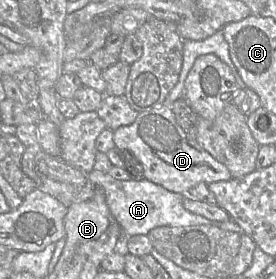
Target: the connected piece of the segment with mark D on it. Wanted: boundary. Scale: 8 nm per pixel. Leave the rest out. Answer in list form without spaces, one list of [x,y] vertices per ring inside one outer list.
[[[162,105],[138,113],[135,121],[113,131],[115,148],[130,151],[143,166],[143,178],[165,189],[184,195],[198,183],[228,181],[232,175],[222,163],[205,151],[177,123],[170,106]]]

